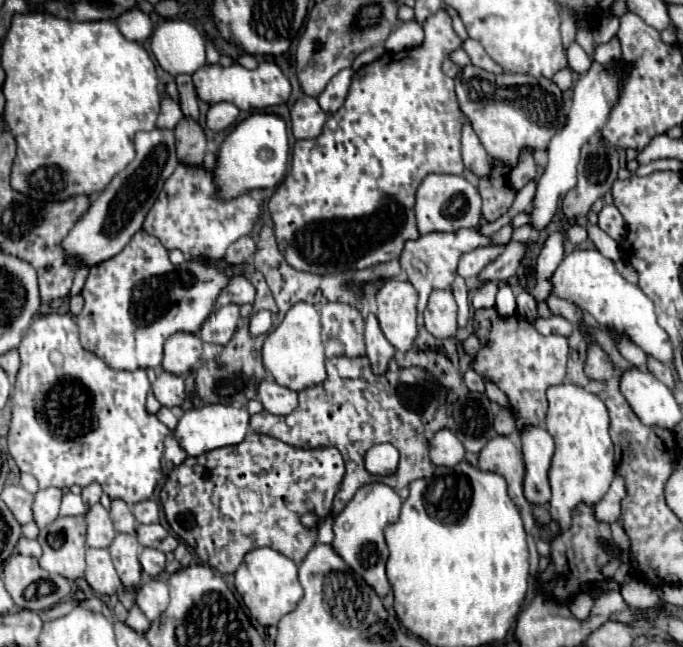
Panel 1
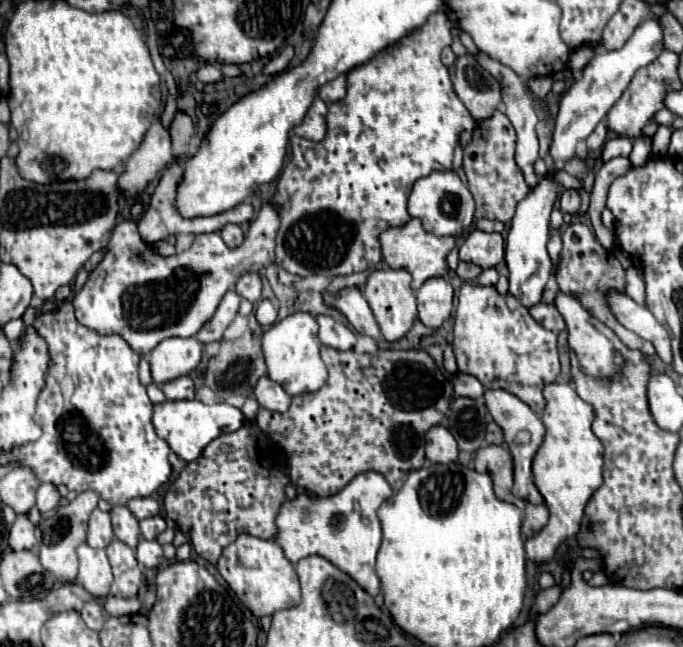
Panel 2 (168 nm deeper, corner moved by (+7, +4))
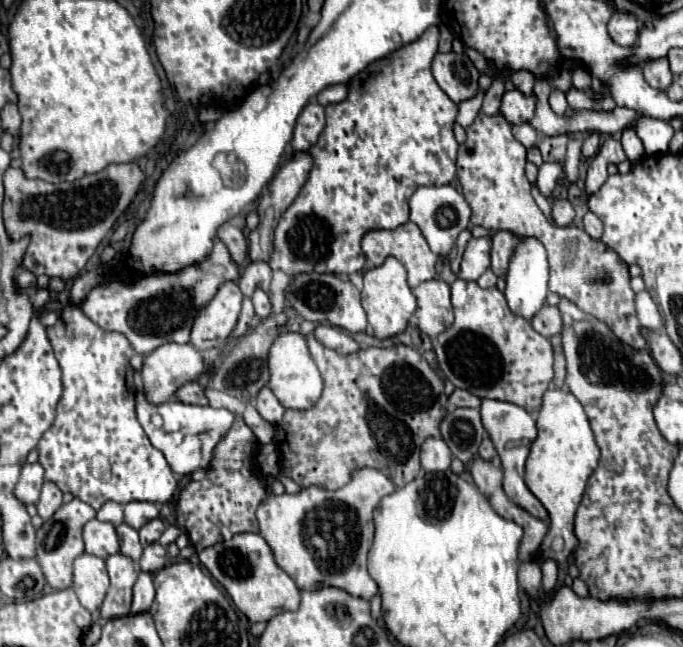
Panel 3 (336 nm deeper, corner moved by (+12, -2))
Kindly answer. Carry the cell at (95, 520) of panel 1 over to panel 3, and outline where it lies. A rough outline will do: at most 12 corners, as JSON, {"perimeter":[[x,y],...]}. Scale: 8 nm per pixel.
{"perimeter":[[86,522],[86,552],[98,558],[120,552],[114,524]]}

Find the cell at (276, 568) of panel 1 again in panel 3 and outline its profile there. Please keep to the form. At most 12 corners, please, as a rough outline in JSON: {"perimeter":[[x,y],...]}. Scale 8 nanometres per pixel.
{"perimeter":[[260,534],[198,558],[250,622],[300,604]]}

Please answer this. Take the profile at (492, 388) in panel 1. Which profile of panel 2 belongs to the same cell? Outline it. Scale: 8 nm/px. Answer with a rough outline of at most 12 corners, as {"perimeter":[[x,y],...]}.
{"perimeter":[[485,390],[515,464],[513,494],[543,504],[531,464],[545,428],[507,390]]}

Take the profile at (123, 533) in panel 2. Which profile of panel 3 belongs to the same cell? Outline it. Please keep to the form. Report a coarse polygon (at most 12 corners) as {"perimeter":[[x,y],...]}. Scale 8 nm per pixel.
{"perimeter":[[120,524],[120,552],[136,564],[142,556],[138,532]]}

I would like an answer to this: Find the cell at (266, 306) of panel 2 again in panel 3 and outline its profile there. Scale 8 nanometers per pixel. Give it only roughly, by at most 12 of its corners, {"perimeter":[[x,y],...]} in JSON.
{"perimeter":[[262,288],[252,294],[256,314],[266,318],[270,314],[270,300]]}

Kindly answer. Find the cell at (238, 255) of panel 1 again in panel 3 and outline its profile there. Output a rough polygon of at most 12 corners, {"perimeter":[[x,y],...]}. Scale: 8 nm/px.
{"perimeter":[[224,224],[218,238],[238,266],[248,262],[248,242],[240,228]]}

